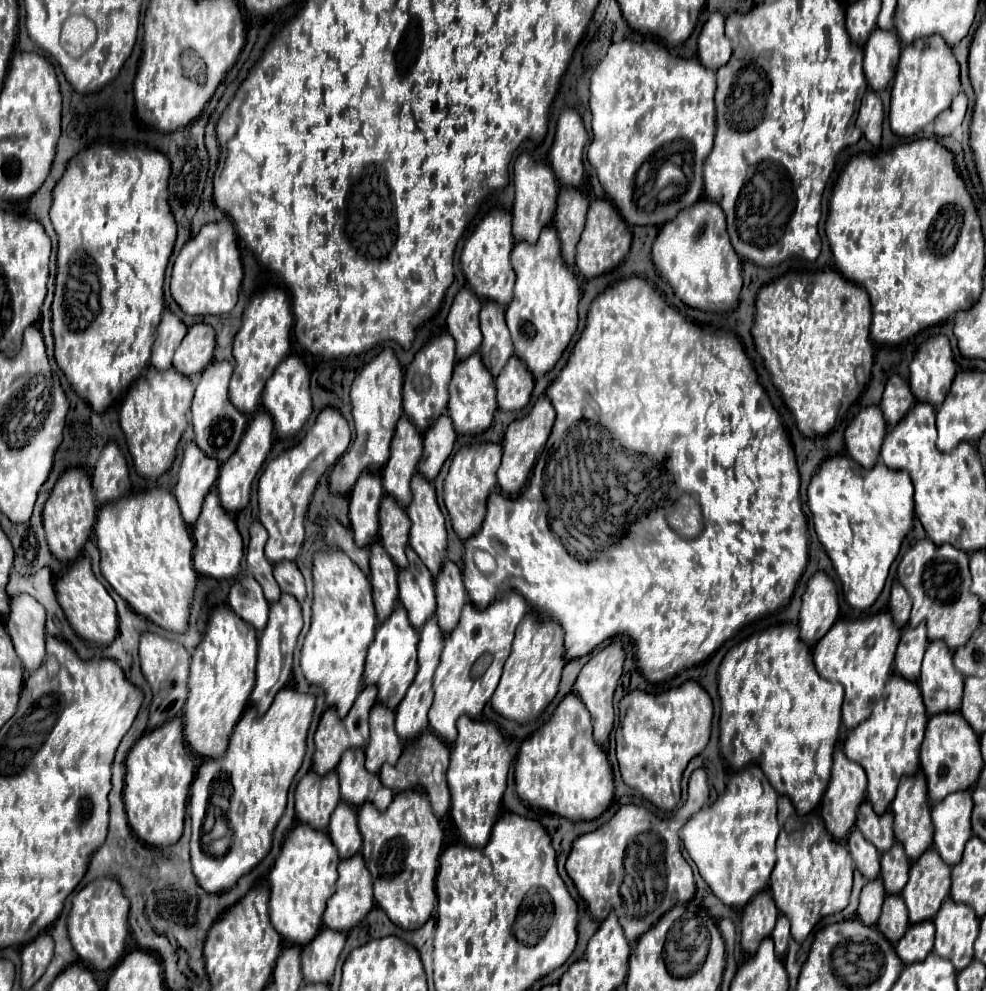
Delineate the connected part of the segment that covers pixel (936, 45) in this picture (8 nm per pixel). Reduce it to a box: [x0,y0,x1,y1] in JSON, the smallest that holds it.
[890,35,960,135]

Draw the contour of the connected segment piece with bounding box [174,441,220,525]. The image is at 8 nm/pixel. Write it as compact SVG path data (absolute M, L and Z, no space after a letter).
M194 441L184 445L174 495L188 525L198 519L206 493L212 489L212 485L216 485L218 469L220 463L216 459L210 459Z

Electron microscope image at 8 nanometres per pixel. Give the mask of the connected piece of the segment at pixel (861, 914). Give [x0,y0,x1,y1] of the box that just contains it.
[858,877,886,925]

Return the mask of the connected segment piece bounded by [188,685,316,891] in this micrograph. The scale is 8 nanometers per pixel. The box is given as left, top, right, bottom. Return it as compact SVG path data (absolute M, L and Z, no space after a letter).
M290 685L282 687L264 715L258 715L254 705L246 709L222 757L206 759L198 767L188 811L192 817L190 859L206 891L228 891L270 851L272 833L286 811L288 789L302 765L314 707L316 695L300 693Z

